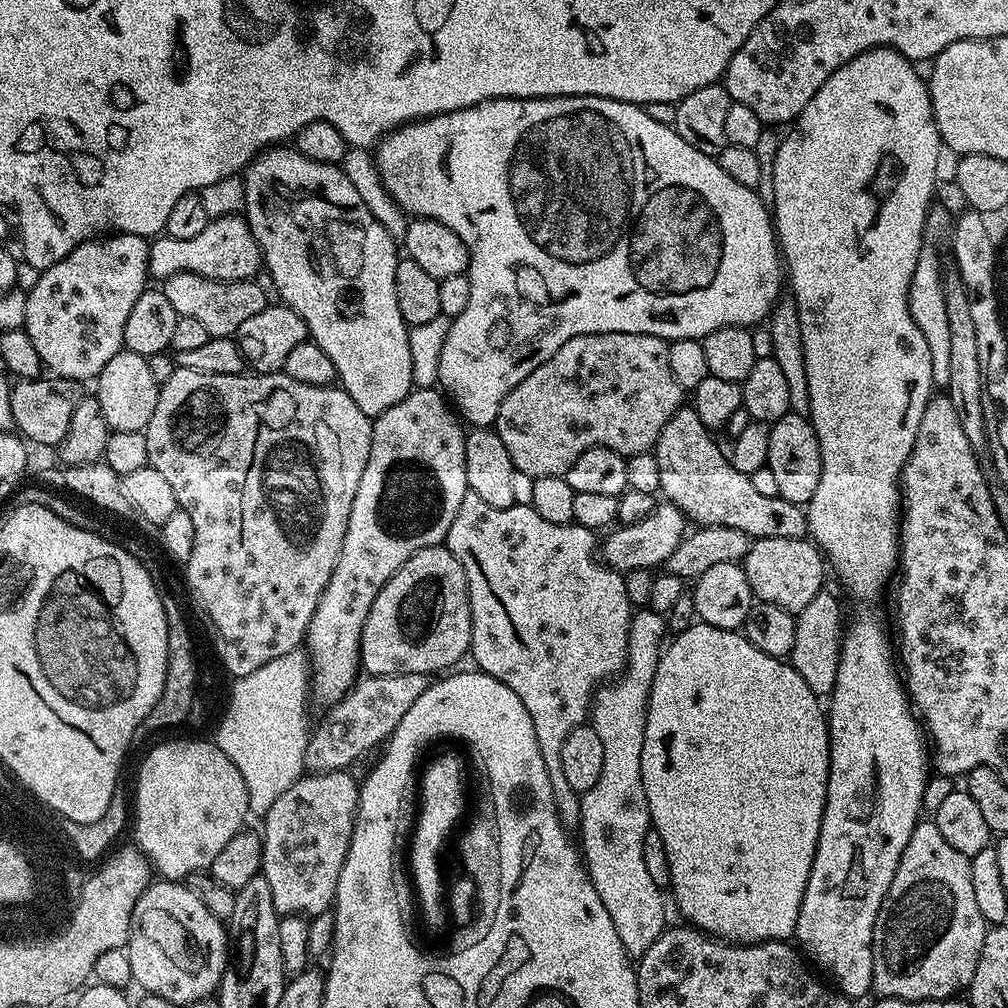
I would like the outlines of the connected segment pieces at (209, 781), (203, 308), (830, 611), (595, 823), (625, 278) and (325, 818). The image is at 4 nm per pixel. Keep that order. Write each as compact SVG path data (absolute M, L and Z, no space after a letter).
M211 739L168 740L150 749L148 757L140 764L140 777L136 780L136 806L134 802L134 844L147 853L155 871L163 879L184 882L195 872L211 869L214 858L222 854L230 838L242 831L244 819L249 819L249 816L246 782L242 782L238 766L234 766L234 762L230 762L230 758L226 758L226 754L222 754Z
M179 272L163 281L162 290L166 294L166 299L174 305L178 315L202 322L209 336L235 337L242 322L254 318L254 314L258 314L270 304L269 293L260 289L255 279L211 280L198 274Z
M821 589L813 601L797 613L794 632L794 646L788 657L792 668L806 681L806 686L816 696L824 698L831 695L837 678L837 666L840 661L842 643L842 624L840 628L840 604L827 589Z
M634 702L612 726L597 730L602 750L606 750L606 762L602 762L598 782L580 796L578 835L582 859L602 906L610 913L614 930L618 930L618 938L622 938L622 946L632 958L646 954L666 931L665 893L650 879L642 859L642 842L650 831L646 790L642 786L642 742L647 720L648 702Z
M551 96L550 98L530 98L529 100L523 100L522 98L487 100L469 108L454 110L453 112L438 114L437 116L427 116L424 120L413 120L410 124L403 124L401 128L395 128L393 132L388 133L383 140L375 145L374 157L378 166L378 174L398 207L409 217L419 218L425 216L431 220L442 222L442 226L450 226L450 230L454 230L454 234L458 234L458 238L462 238L462 242L468 251L473 291L472 301L470 306L466 306L466 310L462 310L462 314L454 317L448 325L446 342L442 342L442 354L438 362L438 384L442 389L443 395L451 401L455 411L462 417L463 423L472 428L486 428L495 425L496 415L506 398L506 394L510 394L510 390L514 390L514 386L518 386L518 382L522 382L522 378L530 378L530 374L534 374L534 370L538 370L538 366L542 366L542 362L546 362L551 356L558 354L558 350L562 346L566 346L566 342L570 342L570 338L581 336L582 334L621 332L622 334L650 334L669 342L681 340L682 338L703 341L705 336L727 324L751 329L753 327L752 324L758 323L759 320L767 321L772 307L781 295L782 253L778 247L773 213L766 207L765 201L760 199L759 191L755 188L739 185L738 182L730 178L730 175L726 174L725 170L722 170L717 157L707 156L698 150L694 150L694 146L690 146L690 142L686 142L686 138L682 138L673 125L654 122L654 118L650 118L647 107L639 104L627 104L621 100L611 100L601 96Z
M348 770L305 774L262 817L260 870L270 882L270 894L281 917L311 918L333 907L338 874L342 874L356 825L360 784L352 774Z

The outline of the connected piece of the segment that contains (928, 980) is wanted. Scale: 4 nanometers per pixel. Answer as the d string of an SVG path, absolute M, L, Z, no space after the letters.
M921 819L916 825L914 834L910 834L910 842L906 842L906 850L902 850L902 858L898 862L898 870L894 874L894 882L890 882L890 890L886 890L886 898L878 910L878 918L874 922L872 931L872 961L874 962L874 974L872 975L872 987L875 995L890 1000L951 1000L959 997L963 990L971 989L974 970L978 966L978 958L982 950L982 942L986 931L986 922L982 918L982 910L978 910L978 901L974 899L974 886L970 883L970 859L958 854L946 838L942 838L938 826L931 819Z

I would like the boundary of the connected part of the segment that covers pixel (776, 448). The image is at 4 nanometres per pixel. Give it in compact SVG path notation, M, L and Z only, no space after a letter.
M789 411L788 415L770 425L766 467L774 473L778 496L786 502L806 506L810 498L814 498L818 478L822 478L822 450L818 446L818 434L807 415Z

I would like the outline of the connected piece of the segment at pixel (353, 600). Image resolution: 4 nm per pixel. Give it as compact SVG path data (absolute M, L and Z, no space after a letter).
M413 387L412 391L406 394L406 398L402 398L402 402L390 406L390 410L386 410L381 416L372 420L370 458L366 462L366 470L362 470L362 482L358 482L358 494L354 494L354 506L350 506L350 522L346 522L346 538L342 538L342 550L338 554L334 574L330 574L330 582L314 610L314 618L310 618L310 626L306 635L306 655L310 665L310 696L315 703L317 700L318 703L324 704L323 706L334 705L355 686L362 672L360 643L362 642L362 630L366 626L366 614L370 614L370 606L374 606L374 598L378 598L382 586L386 586L386 582L390 582L390 578L394 578L396 571L418 550L435 548L447 541L450 522L454 522L454 514L458 514L458 506L462 506L462 498L469 492L466 482L465 435L465 425L458 419L453 405L436 388Z

